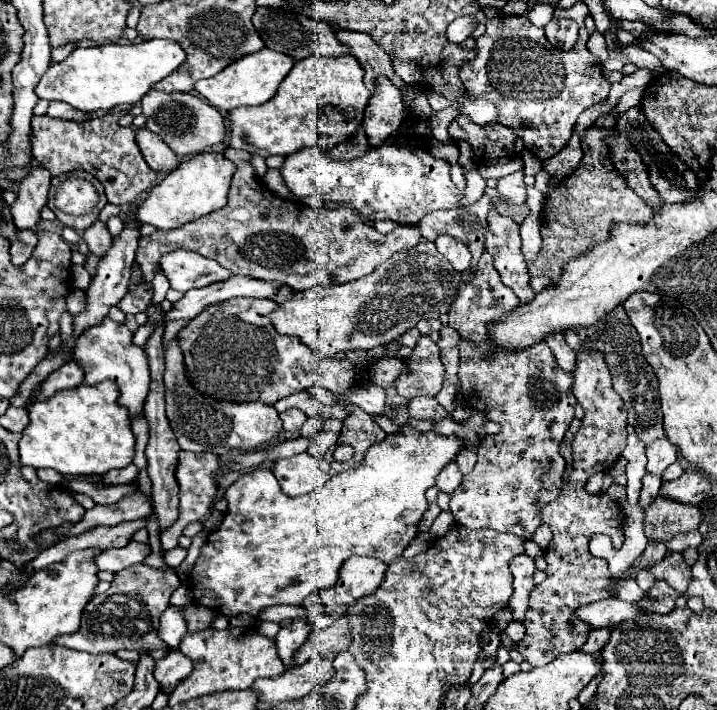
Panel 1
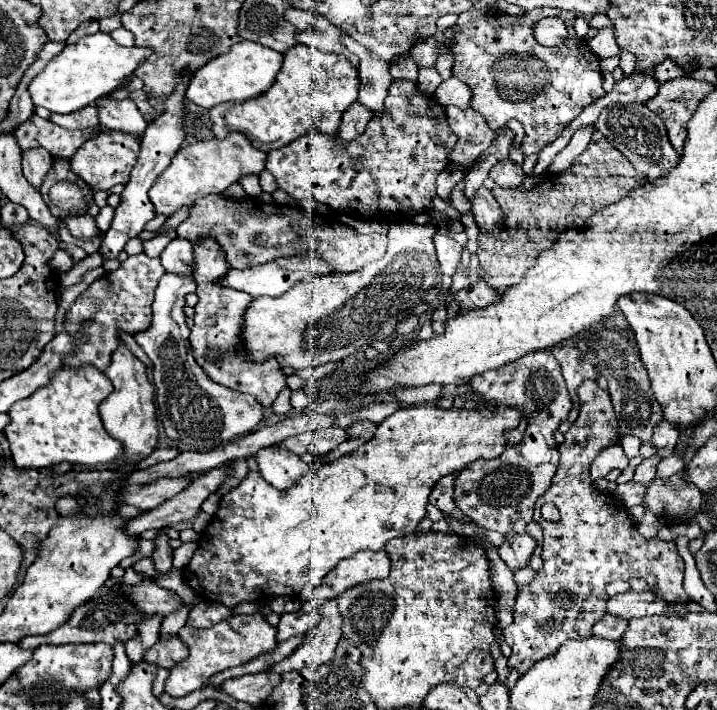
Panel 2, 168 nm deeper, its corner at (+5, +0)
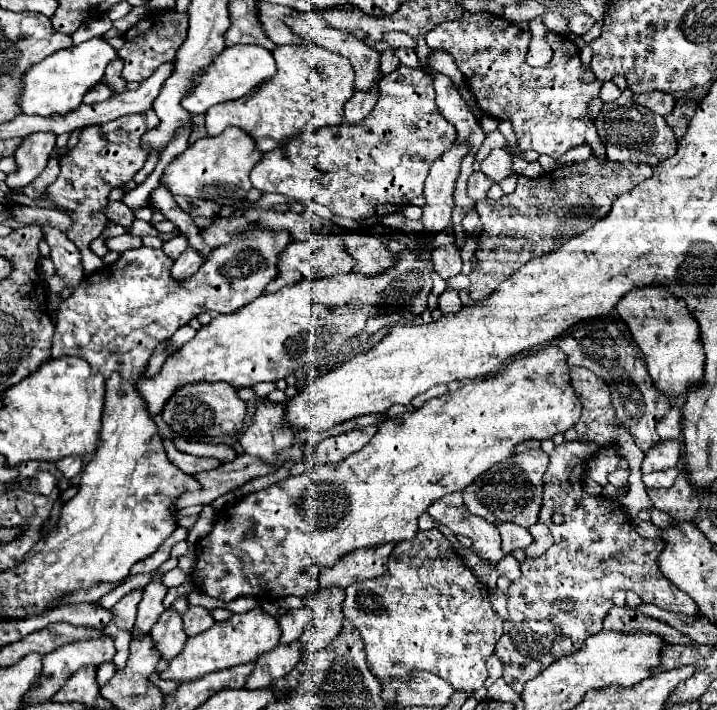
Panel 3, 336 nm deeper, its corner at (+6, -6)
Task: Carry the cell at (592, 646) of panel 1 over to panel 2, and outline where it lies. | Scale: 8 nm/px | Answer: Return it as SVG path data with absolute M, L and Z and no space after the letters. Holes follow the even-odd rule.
M605 614L595 626L593 626L593 634L599 638L609 638L609 640L619 640L627 628L627 620L621 616L613 616L613 614Z

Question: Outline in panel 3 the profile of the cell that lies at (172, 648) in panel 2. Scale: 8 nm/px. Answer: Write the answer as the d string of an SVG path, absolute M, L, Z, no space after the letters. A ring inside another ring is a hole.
M166 610L160 616L160 620L154 624L150 638L154 642L154 650L160 652L160 658L164 658L168 662L174 660L182 652L182 648L188 640L186 632L182 630L180 614L176 614L174 610Z

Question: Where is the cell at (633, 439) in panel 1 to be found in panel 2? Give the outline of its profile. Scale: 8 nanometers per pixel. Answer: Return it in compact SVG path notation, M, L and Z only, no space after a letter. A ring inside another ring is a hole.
M611 444L607 448L603 448L595 460L591 462L591 478L599 478L609 474L611 470L625 470L629 464L629 458L625 456L623 448L619 444Z

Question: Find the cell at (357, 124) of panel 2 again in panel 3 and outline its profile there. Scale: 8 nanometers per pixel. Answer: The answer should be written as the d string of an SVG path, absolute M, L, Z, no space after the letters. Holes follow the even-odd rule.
M378 88L372 92L354 92L352 98L344 106L344 122L346 124L360 124L368 118L374 104L378 100Z

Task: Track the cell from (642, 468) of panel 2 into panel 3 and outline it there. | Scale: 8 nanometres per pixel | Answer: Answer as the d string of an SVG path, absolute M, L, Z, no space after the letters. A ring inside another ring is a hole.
M666 440L658 442L644 458L642 462L642 474L666 470L670 466L676 466L680 460L680 442L678 440Z

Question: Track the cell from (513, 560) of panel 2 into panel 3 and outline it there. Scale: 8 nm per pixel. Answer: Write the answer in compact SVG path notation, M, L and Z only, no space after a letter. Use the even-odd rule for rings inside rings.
M500 524L498 530L500 530L500 536L502 536L502 550L504 550L504 554L512 554L518 548L526 550L534 542L530 532L526 528L516 526L516 524Z

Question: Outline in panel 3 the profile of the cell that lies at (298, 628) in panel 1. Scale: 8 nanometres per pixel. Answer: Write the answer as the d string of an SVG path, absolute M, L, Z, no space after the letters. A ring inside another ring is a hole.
M300 608L300 610L290 610L284 616L278 618L280 628L282 628L282 636L280 636L280 644L292 644L296 642L304 630L310 624L310 610L308 608Z

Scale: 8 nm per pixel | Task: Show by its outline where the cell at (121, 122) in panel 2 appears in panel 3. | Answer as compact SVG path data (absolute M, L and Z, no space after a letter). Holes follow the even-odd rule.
M102 84L102 86L96 86L92 92L88 92L88 96L84 96L84 104L106 102L110 96L112 96L112 90L106 84Z

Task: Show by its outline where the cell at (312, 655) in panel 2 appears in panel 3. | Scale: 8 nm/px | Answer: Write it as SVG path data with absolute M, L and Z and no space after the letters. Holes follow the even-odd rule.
M320 588L306 596L306 606L312 610L312 628L308 628L300 638L302 658L310 658L312 654L324 650L324 646L336 638L344 620L342 600L342 588Z

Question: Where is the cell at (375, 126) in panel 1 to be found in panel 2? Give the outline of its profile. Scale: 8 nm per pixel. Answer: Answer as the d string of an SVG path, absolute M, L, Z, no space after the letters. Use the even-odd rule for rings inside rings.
M343 34L339 40L349 52L357 54L357 58L359 58L359 80L361 80L359 102L363 106L371 108L373 112L381 112L383 100L385 100L389 84L391 84L391 74L389 74L387 62L381 60L375 52L369 52L365 46L361 46L357 40L353 40L347 34Z

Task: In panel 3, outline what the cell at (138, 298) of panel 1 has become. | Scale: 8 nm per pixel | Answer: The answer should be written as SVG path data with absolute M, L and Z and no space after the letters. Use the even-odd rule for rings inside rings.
M248 228L228 246L216 248L208 256L208 262L182 286L170 278L174 262L162 250L144 246L126 250L110 268L104 266L96 274L86 276L82 286L60 304L52 358L78 356L106 378L116 370L126 380L136 382L158 344L188 324L190 318L200 312L230 314L258 298L264 286L276 278L276 260L288 242L286 232L272 234ZM80 334L88 334L88 344L80 344Z

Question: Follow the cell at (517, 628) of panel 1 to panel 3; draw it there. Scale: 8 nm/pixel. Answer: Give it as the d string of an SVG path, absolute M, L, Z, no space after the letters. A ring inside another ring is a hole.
M462 492L448 494L428 508L428 514L442 526L454 530L454 534L468 536L472 540L472 550L490 566L496 566L504 552L500 548L500 534L494 524L484 522L484 518L468 512L462 500Z

